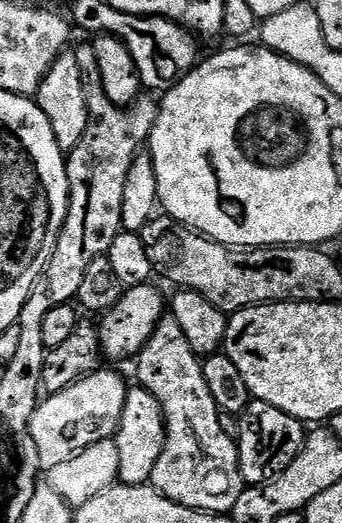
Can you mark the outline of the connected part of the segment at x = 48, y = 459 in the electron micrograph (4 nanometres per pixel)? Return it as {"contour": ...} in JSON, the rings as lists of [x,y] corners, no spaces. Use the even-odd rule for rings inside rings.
{"contour":[[[106,371],[83,376],[64,390],[49,393],[39,403],[30,419],[30,437],[32,442],[36,442],[38,462],[43,469],[49,470],[68,462],[77,452],[101,440],[111,439],[117,432],[128,384],[122,381],[120,373]]]}

